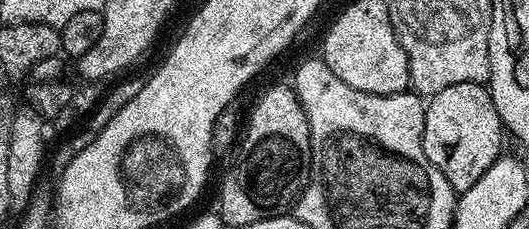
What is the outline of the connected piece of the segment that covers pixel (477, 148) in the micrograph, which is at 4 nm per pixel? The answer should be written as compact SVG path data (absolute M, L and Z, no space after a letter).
M456 83L456 87L444 87L444 91L429 98L422 140L424 155L446 176L455 194L468 191L498 161L503 152L502 137L504 126L486 85Z

